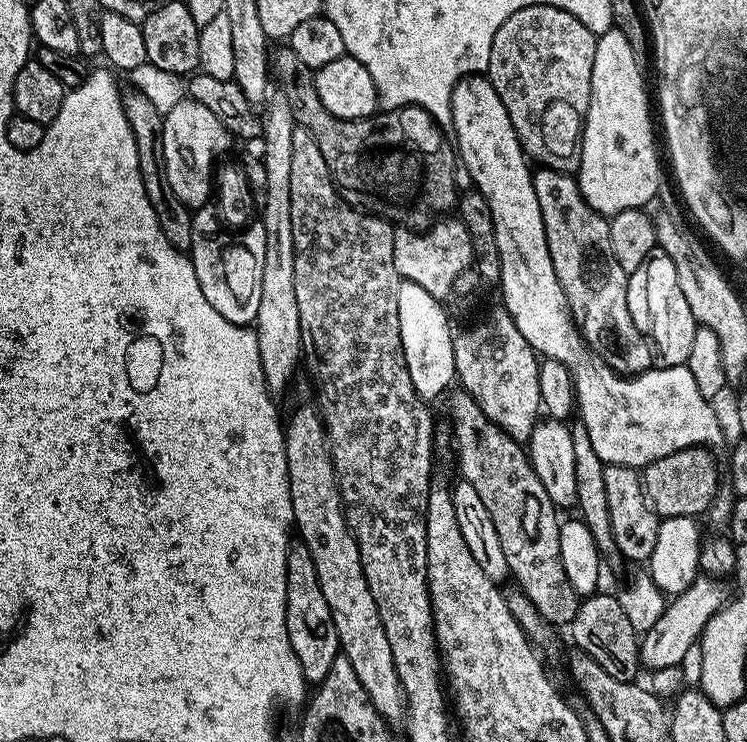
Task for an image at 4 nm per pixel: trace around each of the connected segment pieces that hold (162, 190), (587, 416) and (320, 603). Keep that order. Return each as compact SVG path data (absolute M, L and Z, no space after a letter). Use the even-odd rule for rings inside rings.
M139 90L131 91L123 95L121 104L126 110L126 120L130 123L131 133L134 134L138 151L138 166L142 174L142 182L146 186L146 198L150 198L150 206L154 206L160 232L166 234L168 247L176 249L180 254L191 253L193 213L180 201L178 194L170 190L170 178L166 178L166 158L162 145L163 113L159 112L157 107Z
M473 74L459 80L452 91L452 127L454 144L458 149L458 160L473 180L475 191L482 193L486 202L490 202L490 214L494 214L494 238L498 242L498 254L502 258L502 274L499 287L504 288L502 307L514 318L514 326L522 330L522 338L541 356L562 362L570 370L576 387L576 406L579 419L594 442L600 459L605 464L628 464L637 470L645 464L658 462L666 454L674 454L687 448L707 448L716 450L724 440L724 428L712 409L713 401L698 390L694 383L694 374L690 374L687 364L678 366L653 366L639 376L622 376L613 368L602 369L602 361L576 329L572 320L572 311L562 294L558 274L554 274L554 262L550 262L550 250L546 246L546 226L542 226L542 210L538 206L538 194L534 194L532 181L533 169L521 148L510 114L498 98L498 90L488 81L487 75Z
M302 542L293 543L286 558L286 634L298 658L298 666L302 666L305 681L309 685L318 686L326 678L326 674L330 674L334 658L341 655L341 650L338 630L334 630L334 614L326 602L326 597L322 595L322 586L318 586L318 570L314 570L314 558L310 558L310 550Z

